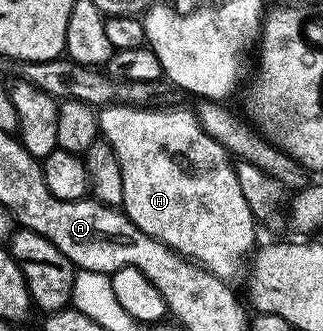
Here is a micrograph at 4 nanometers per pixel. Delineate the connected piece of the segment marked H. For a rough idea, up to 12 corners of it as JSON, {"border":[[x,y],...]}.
{"border":[[107,106],[122,211],[230,281],[256,247],[194,111]]}

